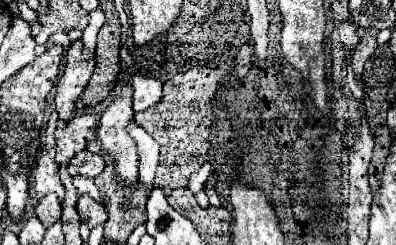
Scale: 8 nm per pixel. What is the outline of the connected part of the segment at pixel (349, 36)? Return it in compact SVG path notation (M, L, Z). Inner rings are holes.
M344 21L341 23L341 27L339 27L340 41L350 50L353 50L360 41L360 38L357 34L357 29L358 26L349 21Z

